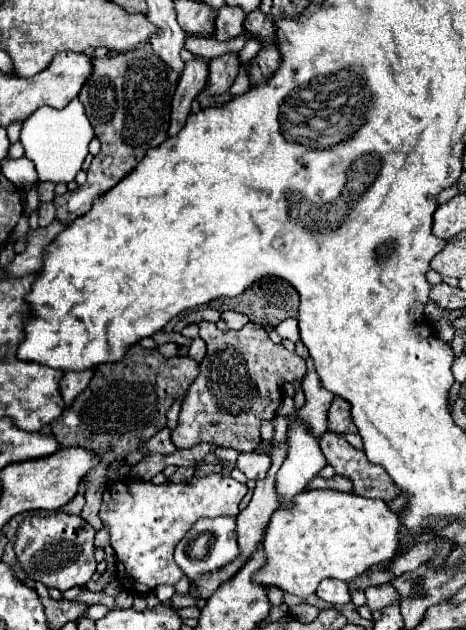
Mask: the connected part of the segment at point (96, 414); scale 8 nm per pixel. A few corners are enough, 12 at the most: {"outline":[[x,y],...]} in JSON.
{"outline":[[128,347],[52,421],[102,457],[80,513],[94,529],[106,467],[164,429],[200,375],[188,355]]}

